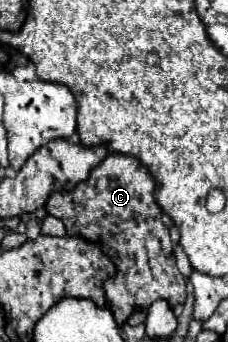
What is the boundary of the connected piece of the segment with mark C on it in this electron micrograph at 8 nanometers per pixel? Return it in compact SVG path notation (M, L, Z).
M109 153L87 181L67 193L53 193L45 205L49 215L65 223L67 235L97 239L115 263L117 275L103 283L103 291L117 325L125 325L133 311L147 311L159 299L165 299L171 307L185 303L187 279L175 267L169 227L153 193L155 179L137 157Z

